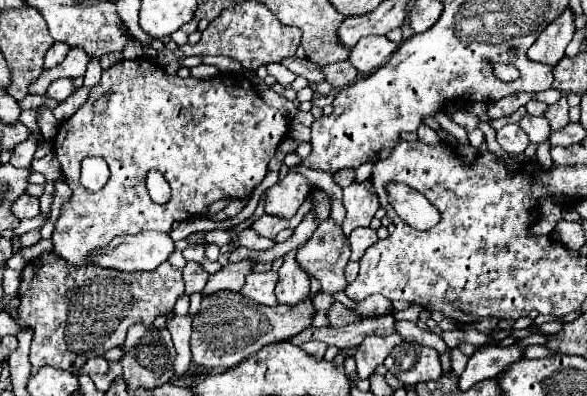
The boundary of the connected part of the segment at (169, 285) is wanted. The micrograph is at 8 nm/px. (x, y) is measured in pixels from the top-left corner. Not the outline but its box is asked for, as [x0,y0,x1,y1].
[17,253,183,375]

